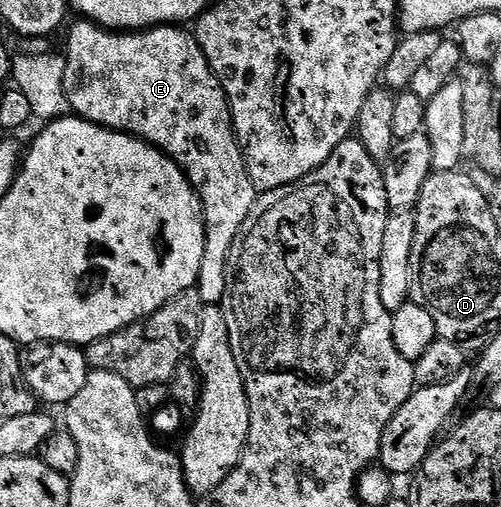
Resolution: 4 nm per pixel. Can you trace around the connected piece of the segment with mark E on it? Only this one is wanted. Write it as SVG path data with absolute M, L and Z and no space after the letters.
M86 19L76 20L71 34L67 37L67 53L65 52L66 65L64 67L63 87L66 103L70 112L76 117L82 117L84 121L91 121L94 125L101 125L105 129L114 129L116 133L130 133L132 137L142 137L150 140L157 149L162 149L168 157L174 157L175 162L183 168L183 174L189 179L189 183L195 188L200 203L203 205L203 226L205 227L205 259L201 259L201 271L199 272L198 290L204 305L222 306L227 286L227 260L231 254L233 243L237 235L243 232L243 226L251 220L255 213L257 190L251 181L247 165L243 162L243 152L239 150L239 142L235 139L235 124L231 121L231 107L227 104L227 96L223 93L214 71L209 67L201 47L195 42L194 36L187 33L183 27L156 27L142 31L108 31L93 21Z

